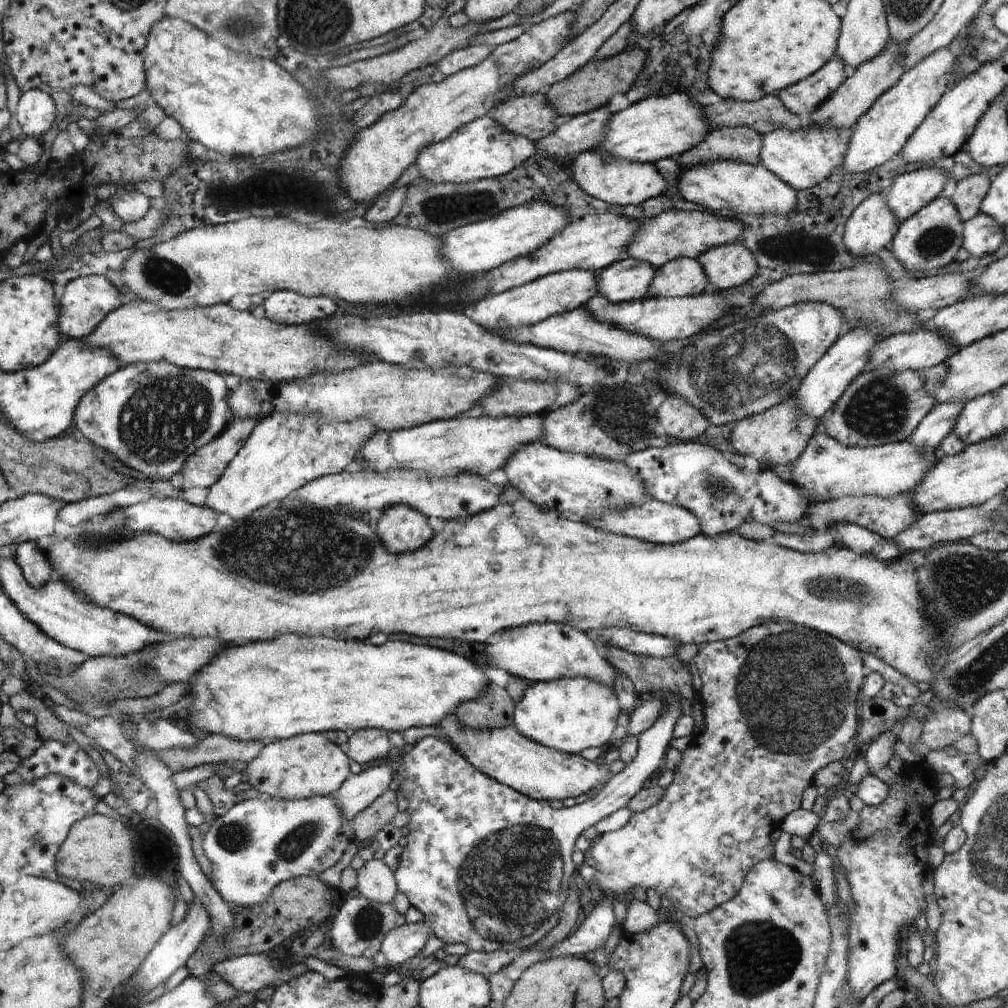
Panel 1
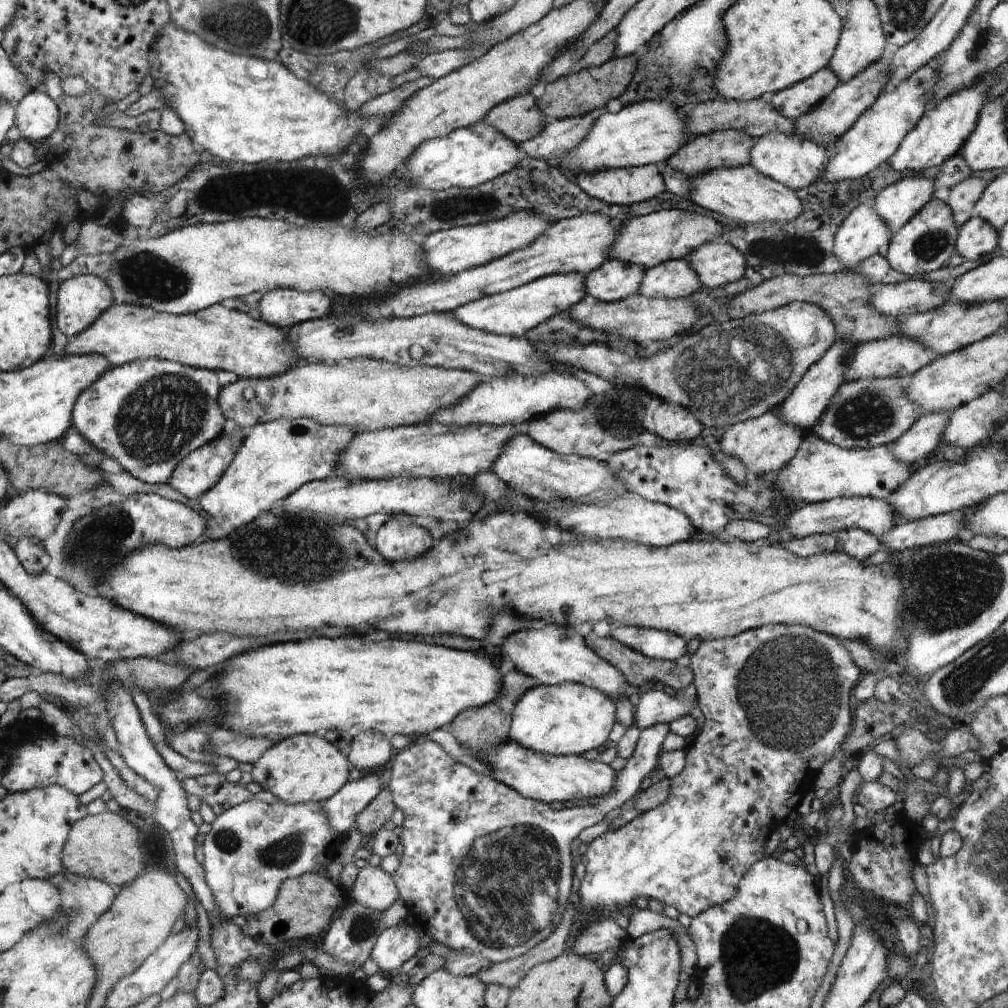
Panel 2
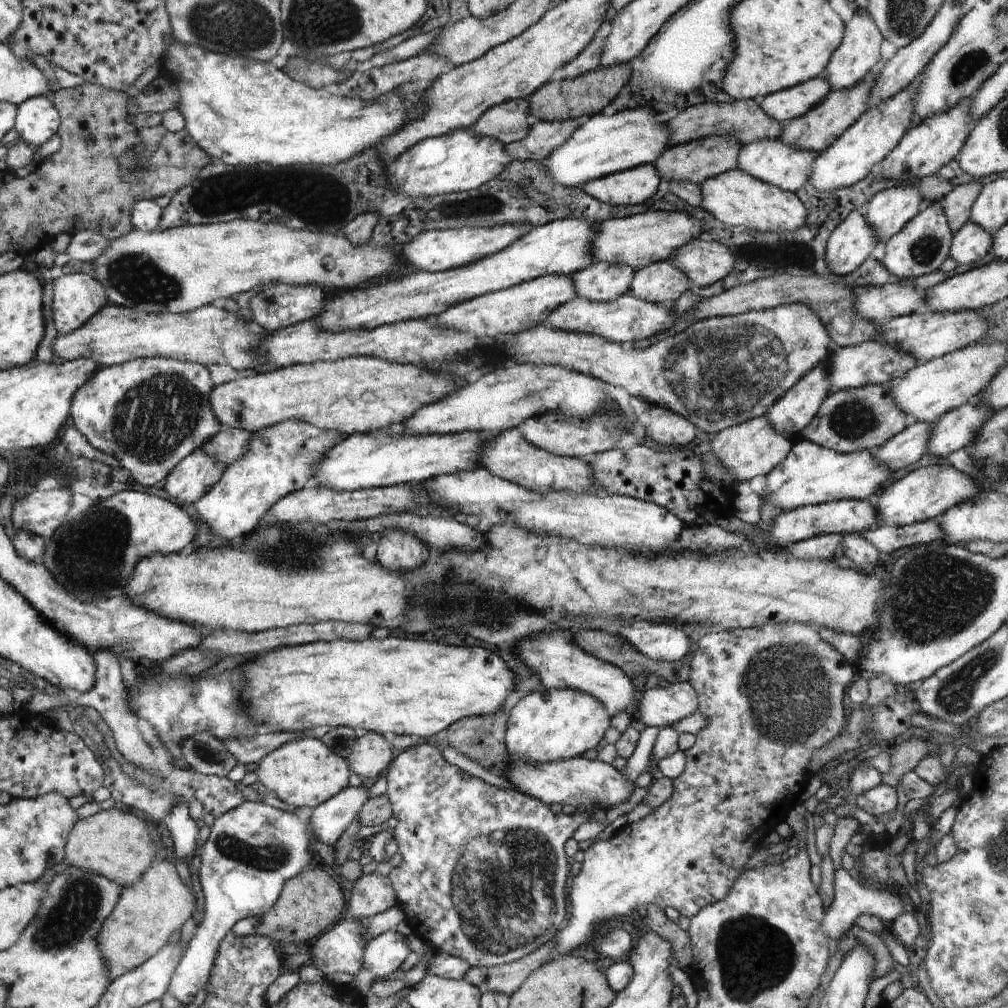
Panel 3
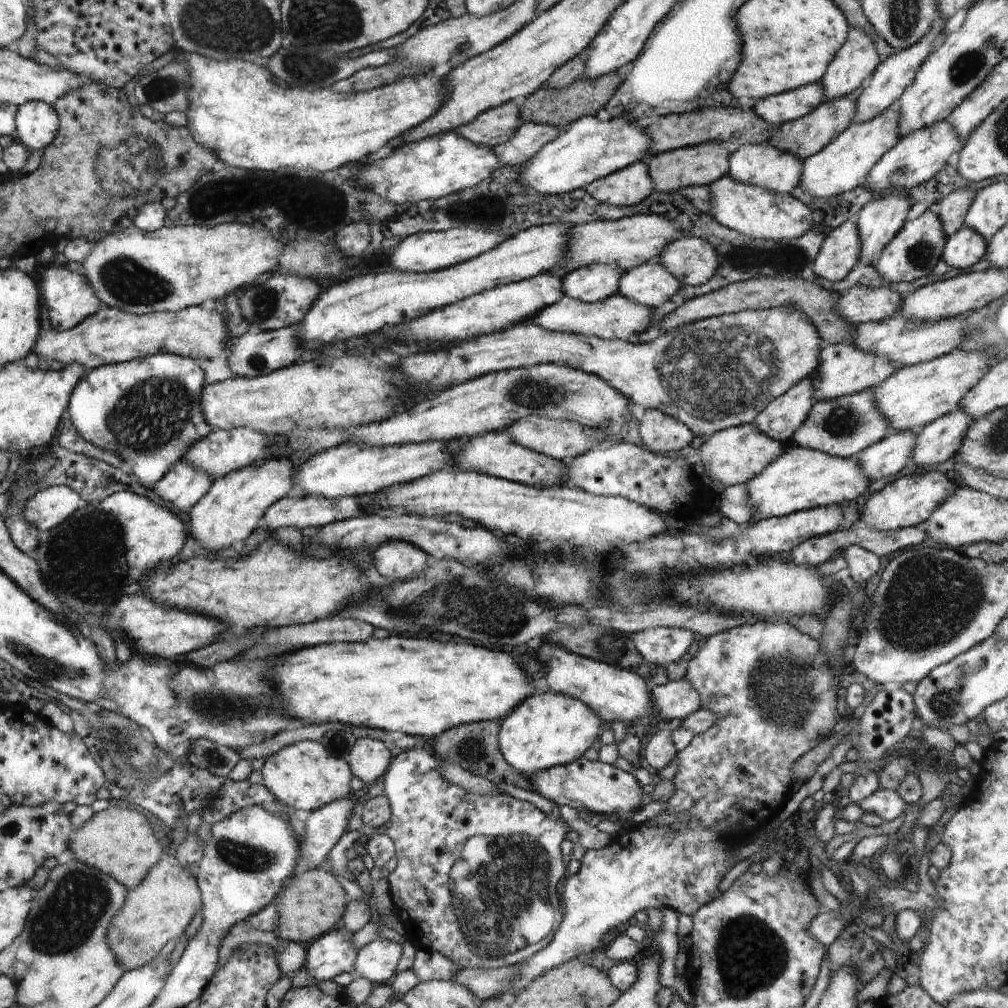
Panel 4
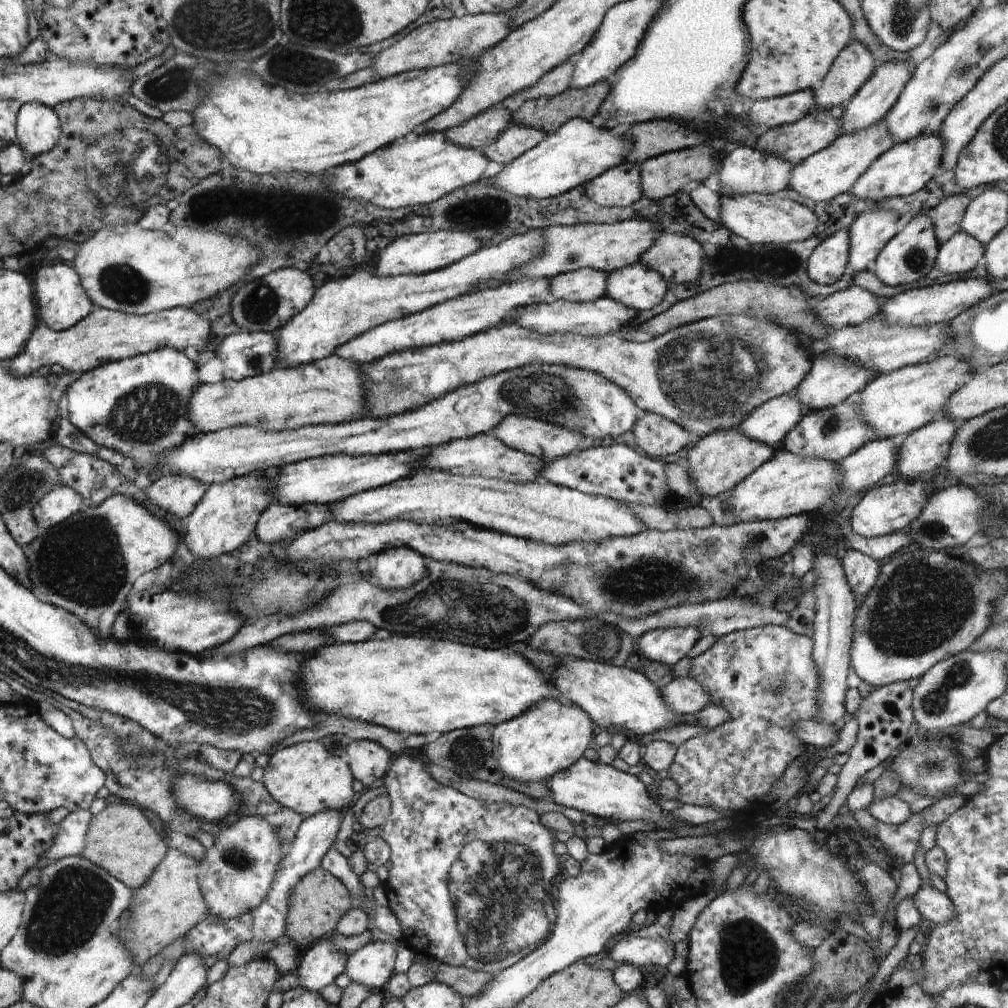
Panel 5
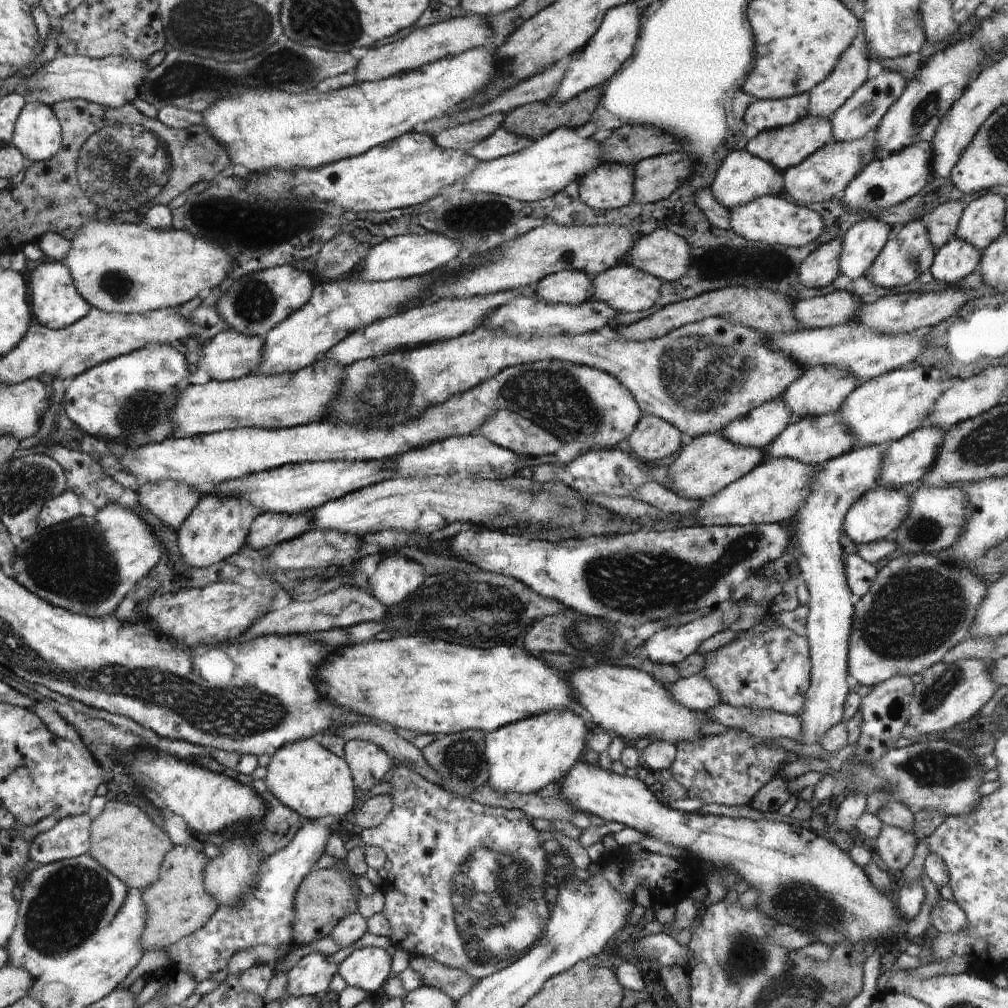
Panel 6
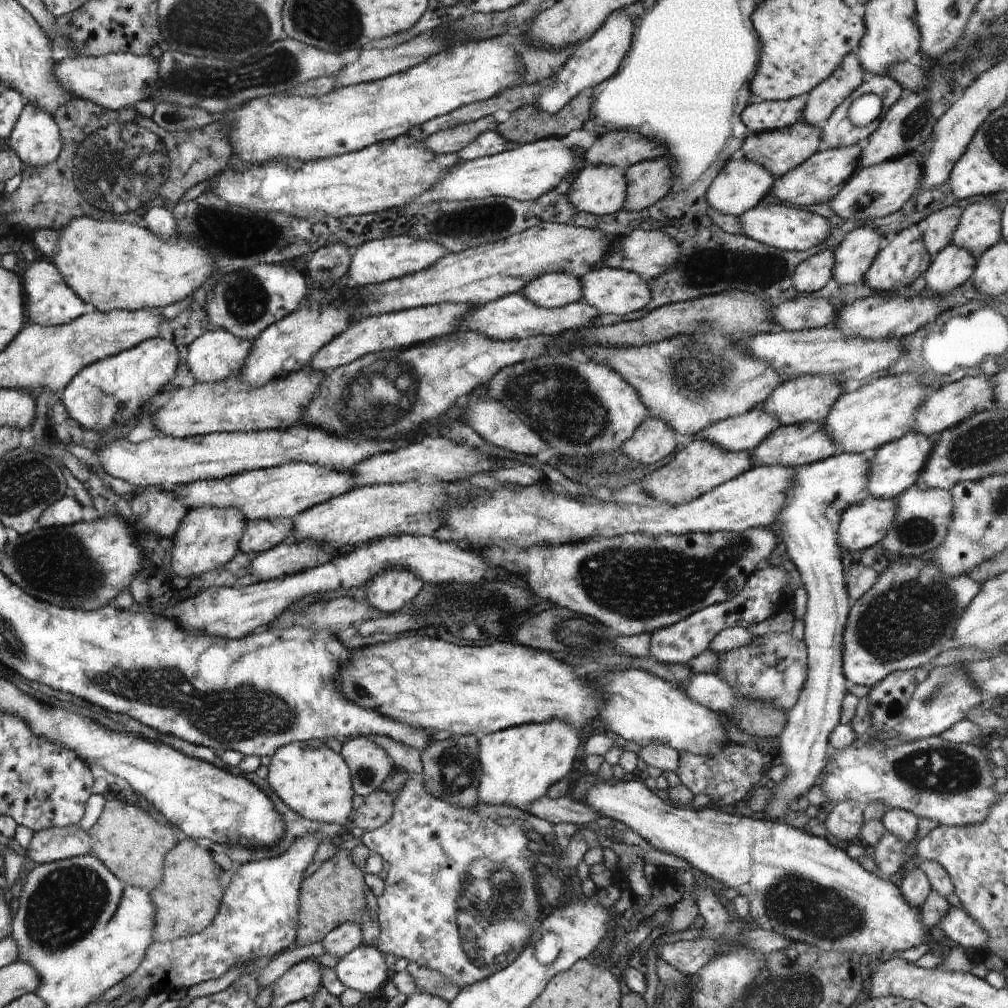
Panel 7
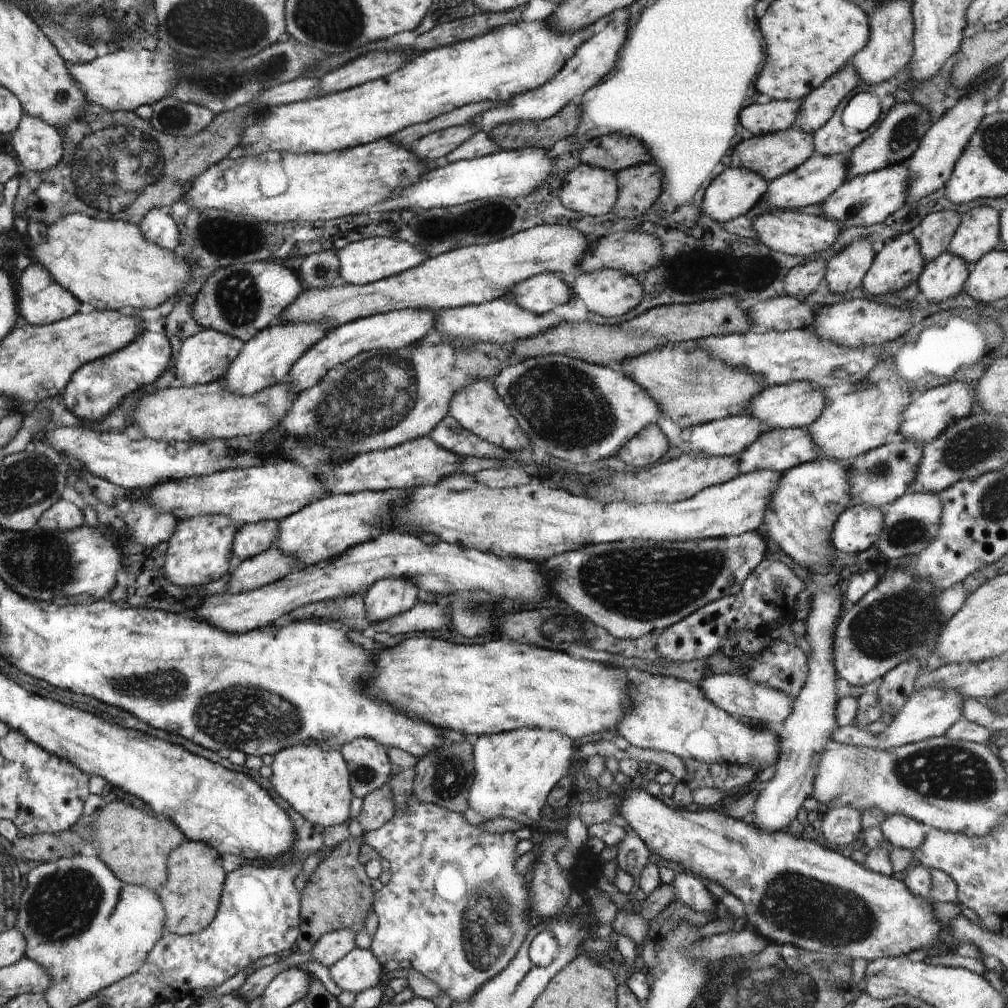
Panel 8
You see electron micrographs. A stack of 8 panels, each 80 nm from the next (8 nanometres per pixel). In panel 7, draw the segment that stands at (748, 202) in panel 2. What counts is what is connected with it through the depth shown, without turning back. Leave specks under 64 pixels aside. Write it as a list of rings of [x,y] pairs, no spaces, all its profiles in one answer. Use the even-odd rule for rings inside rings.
[[[760,204],[746,209],[739,217],[741,230],[748,238],[787,251],[805,251],[826,240],[830,227],[828,219],[790,204]]]

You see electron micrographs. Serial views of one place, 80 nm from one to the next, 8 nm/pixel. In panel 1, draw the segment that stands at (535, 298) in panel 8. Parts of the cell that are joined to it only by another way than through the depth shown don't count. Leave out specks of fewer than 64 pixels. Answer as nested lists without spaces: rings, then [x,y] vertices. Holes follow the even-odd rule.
[[[626,256],[597,273],[599,294],[610,302],[632,302],[648,296],[655,270],[649,262]]]

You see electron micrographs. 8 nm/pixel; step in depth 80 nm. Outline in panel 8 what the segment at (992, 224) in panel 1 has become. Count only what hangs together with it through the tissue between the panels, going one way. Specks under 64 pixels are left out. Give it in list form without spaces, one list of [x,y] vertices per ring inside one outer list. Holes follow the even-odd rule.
[[[950,251],[939,254],[924,265],[918,279],[920,297],[926,305],[934,306],[940,300],[948,300],[964,290],[971,266]]]

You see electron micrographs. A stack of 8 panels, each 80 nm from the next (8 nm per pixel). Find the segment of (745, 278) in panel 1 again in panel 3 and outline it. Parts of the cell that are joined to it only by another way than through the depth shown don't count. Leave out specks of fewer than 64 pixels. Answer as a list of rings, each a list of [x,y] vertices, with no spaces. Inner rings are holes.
[[[707,237],[694,239],[688,245],[681,246],[668,261],[682,270],[691,284],[696,284],[699,287],[709,287],[728,275],[735,274],[738,264],[737,258],[734,258],[734,254],[726,245],[710,240]]]

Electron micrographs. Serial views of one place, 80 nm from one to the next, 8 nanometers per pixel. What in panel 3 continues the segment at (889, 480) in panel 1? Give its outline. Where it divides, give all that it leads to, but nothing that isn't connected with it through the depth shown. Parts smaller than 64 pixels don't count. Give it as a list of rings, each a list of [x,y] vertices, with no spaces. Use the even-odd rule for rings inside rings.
[[[800,438],[794,444],[793,449],[783,458],[783,461],[775,466],[766,476],[766,488],[760,498],[762,502],[773,504],[783,508],[784,511],[789,511],[806,505],[821,505],[830,501],[842,499],[864,500],[870,498],[872,494],[882,494],[888,486],[888,480],[894,472],[886,466],[886,463],[879,461],[872,451],[858,451],[855,453],[841,453],[831,448],[826,448],[809,441],[808,439]]]

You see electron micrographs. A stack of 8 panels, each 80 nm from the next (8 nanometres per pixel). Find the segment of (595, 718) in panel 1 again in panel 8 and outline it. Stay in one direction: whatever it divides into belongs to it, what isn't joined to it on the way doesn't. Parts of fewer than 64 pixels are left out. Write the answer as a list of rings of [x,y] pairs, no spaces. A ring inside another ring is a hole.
[[[539,728],[516,729],[498,734],[480,735],[473,746],[475,762],[475,779],[467,794],[469,807],[479,812],[483,817],[512,818],[531,828],[533,822],[540,822],[542,810],[546,806],[548,795],[558,781],[574,770],[576,747],[573,740],[559,730]]]

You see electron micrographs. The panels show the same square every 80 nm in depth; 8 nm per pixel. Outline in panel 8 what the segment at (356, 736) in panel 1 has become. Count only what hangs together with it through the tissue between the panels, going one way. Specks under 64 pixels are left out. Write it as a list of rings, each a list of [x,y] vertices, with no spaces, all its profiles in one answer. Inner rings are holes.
[[[358,737],[339,749],[349,768],[354,797],[364,798],[389,782],[392,766],[383,744],[371,738]]]

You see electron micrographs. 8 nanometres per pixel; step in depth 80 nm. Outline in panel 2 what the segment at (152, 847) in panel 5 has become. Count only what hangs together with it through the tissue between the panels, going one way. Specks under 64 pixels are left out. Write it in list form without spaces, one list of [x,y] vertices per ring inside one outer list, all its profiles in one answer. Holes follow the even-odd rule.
[[[109,810],[87,814],[73,825],[65,842],[63,869],[80,877],[104,881],[117,889],[129,885],[142,870],[142,854],[136,846],[138,833],[138,829],[130,824],[130,816],[127,814],[120,815]]]

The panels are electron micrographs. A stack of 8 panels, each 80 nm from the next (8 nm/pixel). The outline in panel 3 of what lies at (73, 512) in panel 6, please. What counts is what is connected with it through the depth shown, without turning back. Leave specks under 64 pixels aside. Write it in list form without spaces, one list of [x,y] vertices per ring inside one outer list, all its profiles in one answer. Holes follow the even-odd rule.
[[[68,486],[49,491],[34,489],[14,504],[13,527],[51,539],[71,505],[72,492]]]

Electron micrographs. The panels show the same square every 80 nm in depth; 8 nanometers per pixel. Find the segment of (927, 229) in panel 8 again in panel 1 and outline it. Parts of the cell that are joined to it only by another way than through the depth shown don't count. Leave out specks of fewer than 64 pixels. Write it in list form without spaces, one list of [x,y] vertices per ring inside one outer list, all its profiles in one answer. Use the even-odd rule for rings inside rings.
[[[984,171],[972,174],[957,182],[952,202],[957,206],[963,222],[969,221],[981,212],[981,202],[991,185],[991,173]]]

